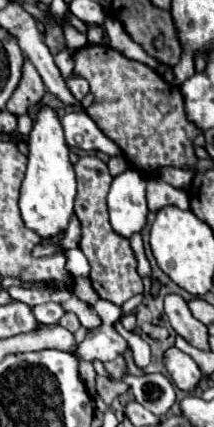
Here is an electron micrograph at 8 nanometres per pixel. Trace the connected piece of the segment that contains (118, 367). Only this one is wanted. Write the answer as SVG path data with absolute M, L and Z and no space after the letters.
M118 355L114 361L106 361L104 369L112 381L120 381L126 375L126 361L122 355Z

